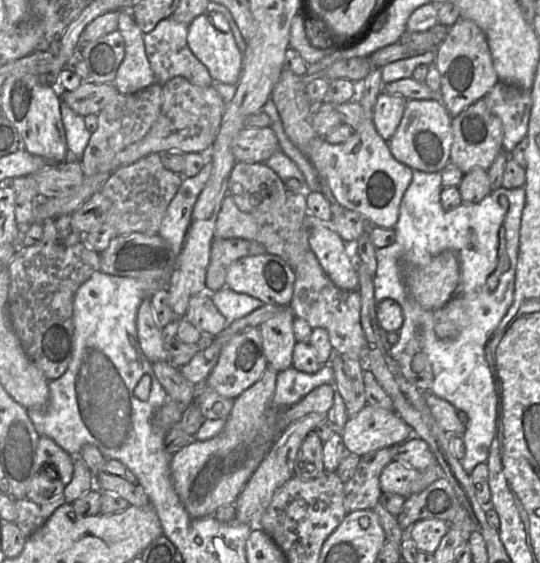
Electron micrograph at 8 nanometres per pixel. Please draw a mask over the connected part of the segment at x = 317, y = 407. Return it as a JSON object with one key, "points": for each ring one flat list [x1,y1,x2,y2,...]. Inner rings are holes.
{"points":[[267,366,261,377,234,399,234,405,226,417,223,430,214,438,200,441,194,439,173,454,170,468,175,491,183,506,194,518,214,515,215,511,226,504,234,504,242,489,264,460,279,434,294,421,310,413,328,413,333,405,335,386,323,384,314,388,298,403,279,410,272,407,276,388,277,371]]}

